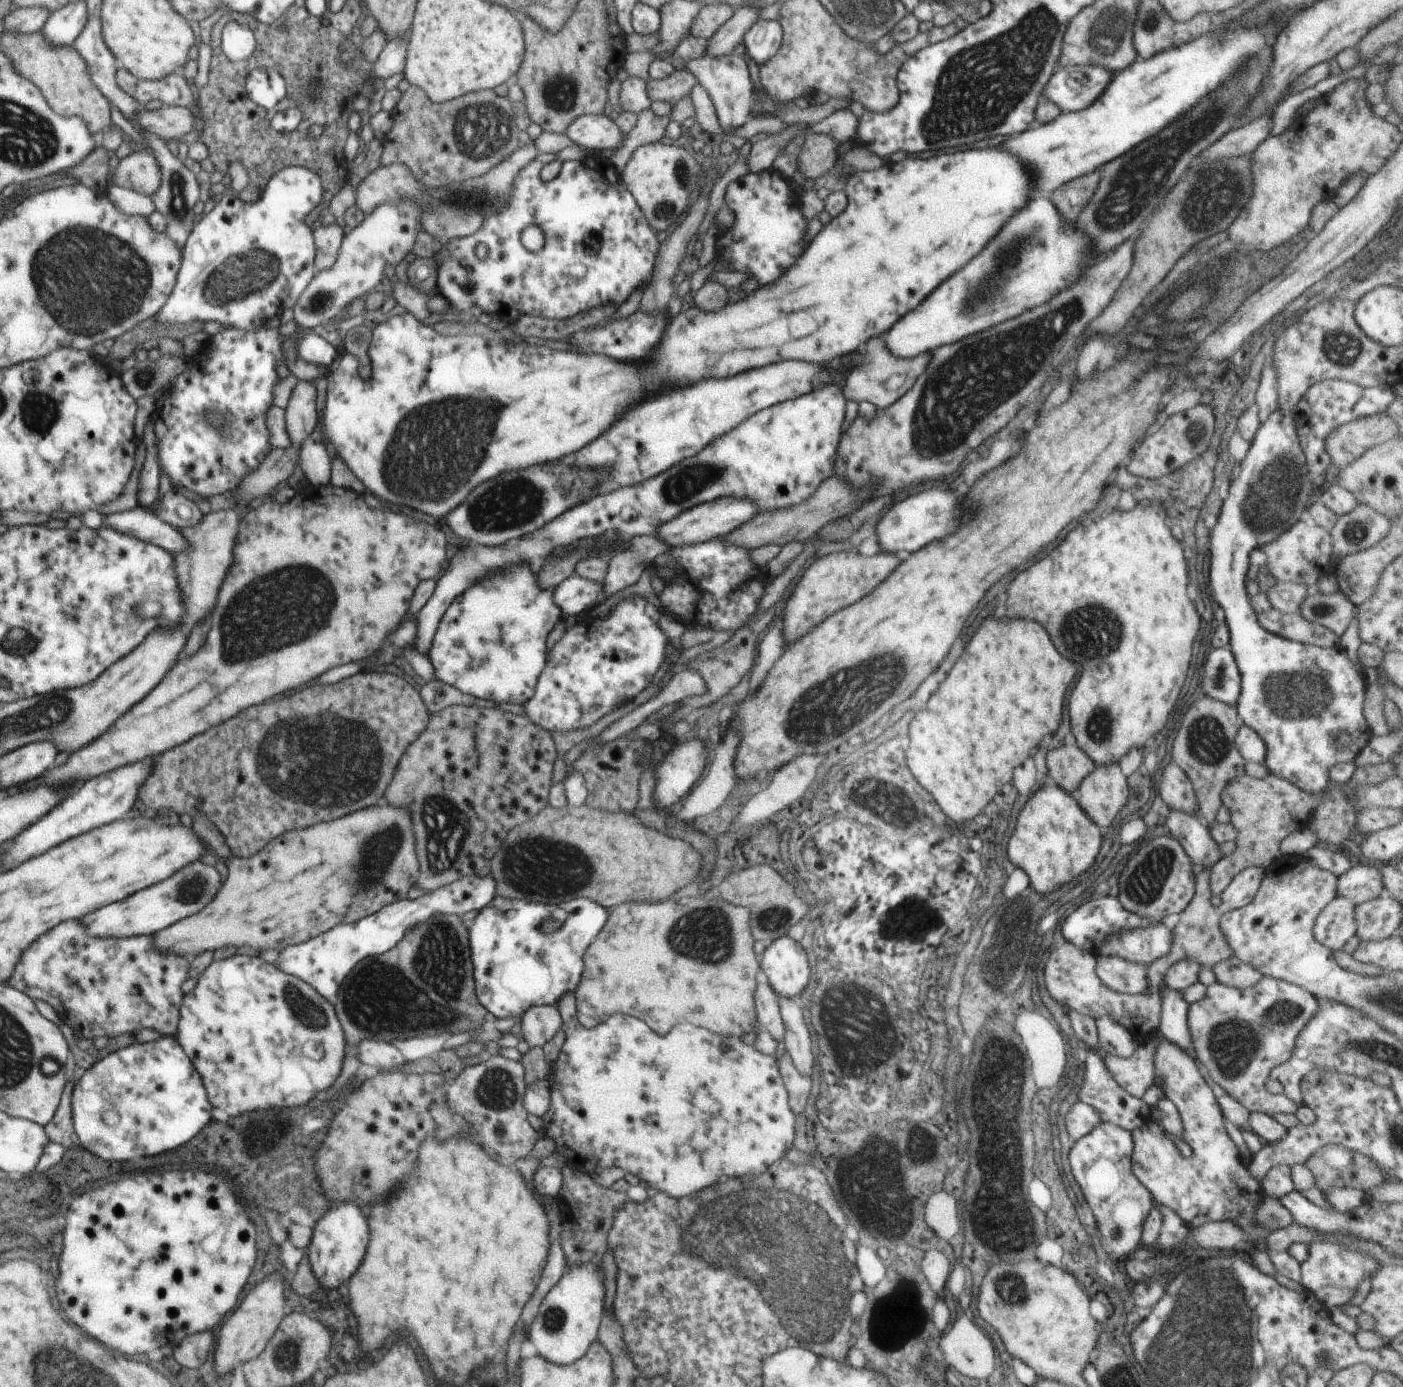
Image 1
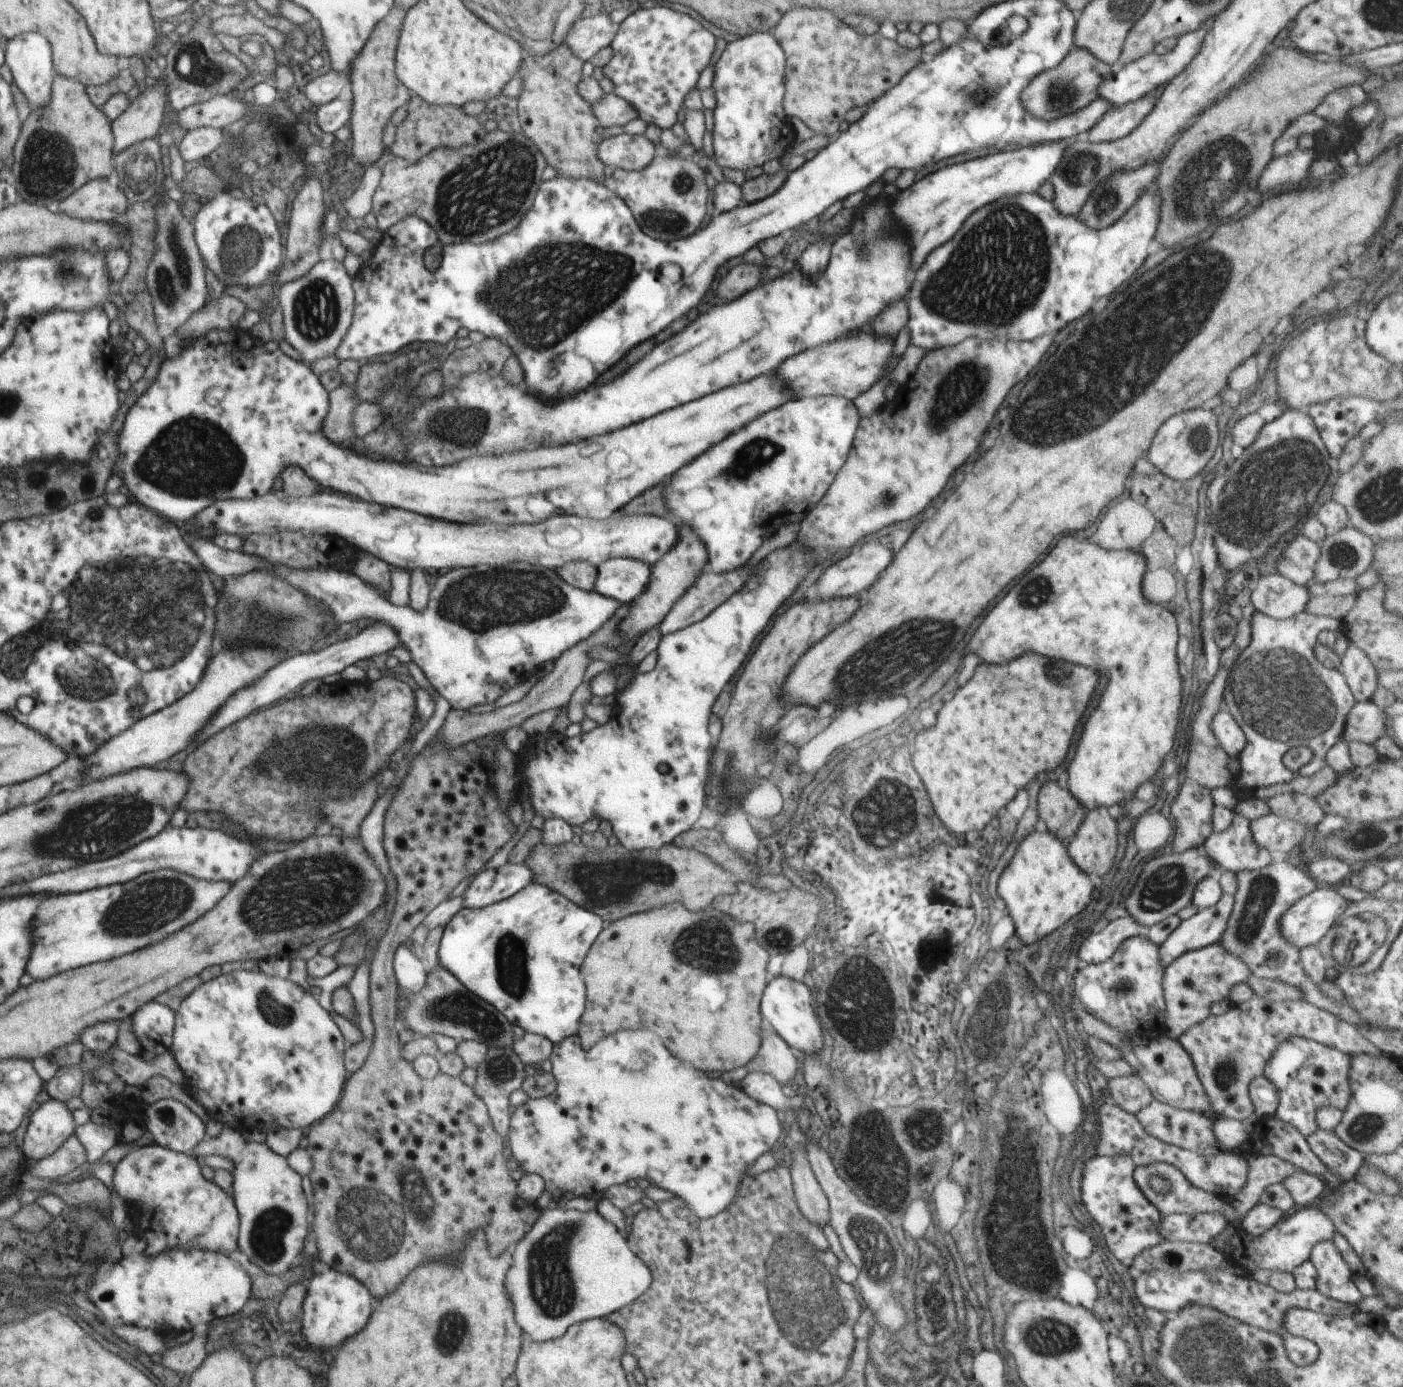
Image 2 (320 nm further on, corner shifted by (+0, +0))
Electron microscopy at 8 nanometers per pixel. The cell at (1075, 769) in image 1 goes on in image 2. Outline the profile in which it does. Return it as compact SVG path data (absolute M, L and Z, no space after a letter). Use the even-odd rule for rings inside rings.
M1054 782L1042 786L1042 796L1038 796L1037 811L1040 822L1046 824L1050 834L1064 844L1074 838L1082 824L1087 810L1070 794Z

